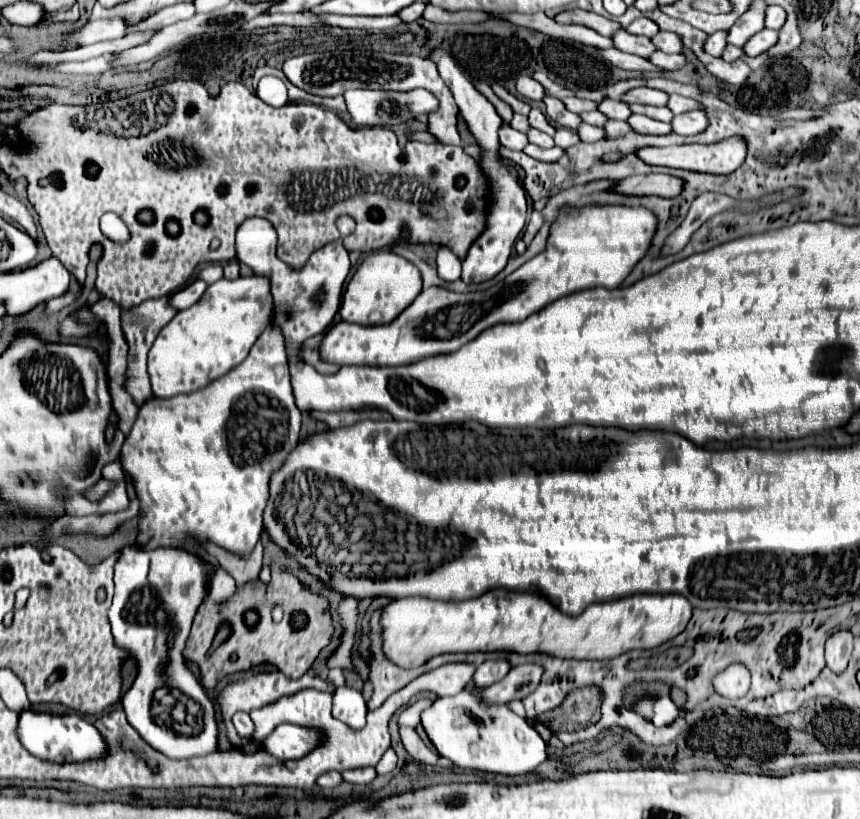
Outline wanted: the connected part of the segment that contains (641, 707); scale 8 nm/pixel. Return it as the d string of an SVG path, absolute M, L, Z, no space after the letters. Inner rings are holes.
M645 697L645 699L641 699L641 701L635 705L635 711L637 711L639 715L643 715L645 719L651 719L651 717L653 717L653 703L655 703L653 697Z

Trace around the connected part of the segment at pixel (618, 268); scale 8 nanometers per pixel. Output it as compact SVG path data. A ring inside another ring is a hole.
M587 207L579 213L569 211L569 215L561 215L553 227L547 241L547 249L521 265L517 271L507 275L501 283L493 285L487 291L479 293L453 293L441 287L429 287L417 295L417 299L389 325L379 327L361 327L353 323L337 323L331 327L329 335L325 335L321 343L321 359L335 365L407 365L413 361L421 361L425 357L453 353L461 345L475 339L481 331L499 325L499 323L517 323L527 319L529 315L541 311L549 303L571 295L575 291L605 287L615 289L623 283L635 263L647 253L653 233L657 227L657 219L651 211L643 207Z

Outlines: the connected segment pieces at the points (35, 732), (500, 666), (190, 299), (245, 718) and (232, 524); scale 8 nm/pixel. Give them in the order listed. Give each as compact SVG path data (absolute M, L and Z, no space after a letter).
M23 711L19 715L19 739L23 747L47 761L55 763L65 763L65 761L85 761L85 759L95 759L95 757L105 757L107 747L101 737L101 733L95 729L93 723L85 721L77 713L67 713L67 715L49 715L49 713L35 713L35 711Z
M499 659L499 661L485 661L481 663L477 669L475 669L475 675L473 675L473 685L477 691L483 691L485 687L501 681L507 671L511 669L511 665L505 661L505 659Z
M195 279L195 281L189 283L185 289L173 293L171 303L173 303L173 307L179 309L179 311L181 311L181 309L187 309L187 307L191 307L193 303L197 303L197 301L201 299L201 295L205 293L205 289L207 289L207 283Z
M235 713L233 715L233 725L239 733L239 737L245 737L245 739L253 739L253 731L255 731L255 725L249 717L249 713Z
M269 325L247 359L221 379L187 395L171 399L151 397L145 401L121 449L123 471L133 479L135 493L143 503L137 545L141 549L181 547L185 537L193 537L209 539L237 555L253 551L263 529L269 479L273 471L283 467L293 447L297 447L299 429L301 411L293 399L283 335L275 325Z

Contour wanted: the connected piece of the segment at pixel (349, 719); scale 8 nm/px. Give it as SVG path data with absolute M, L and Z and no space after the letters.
M339 687L333 695L333 717L349 725L351 729L365 727L367 705L359 691L351 687Z

